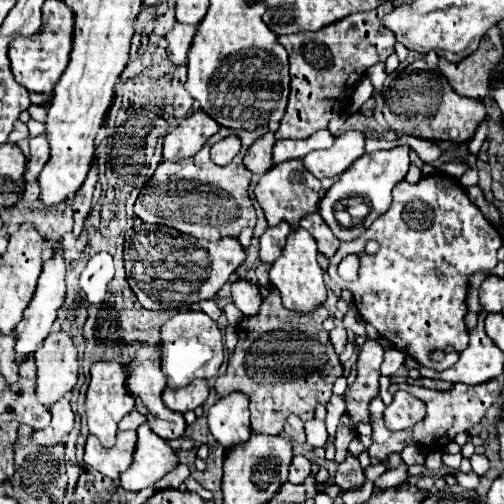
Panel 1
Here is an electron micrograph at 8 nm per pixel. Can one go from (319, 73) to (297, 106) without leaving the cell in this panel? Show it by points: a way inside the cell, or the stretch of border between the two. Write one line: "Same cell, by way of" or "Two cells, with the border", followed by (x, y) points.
Same cell, by way of (312, 102)

